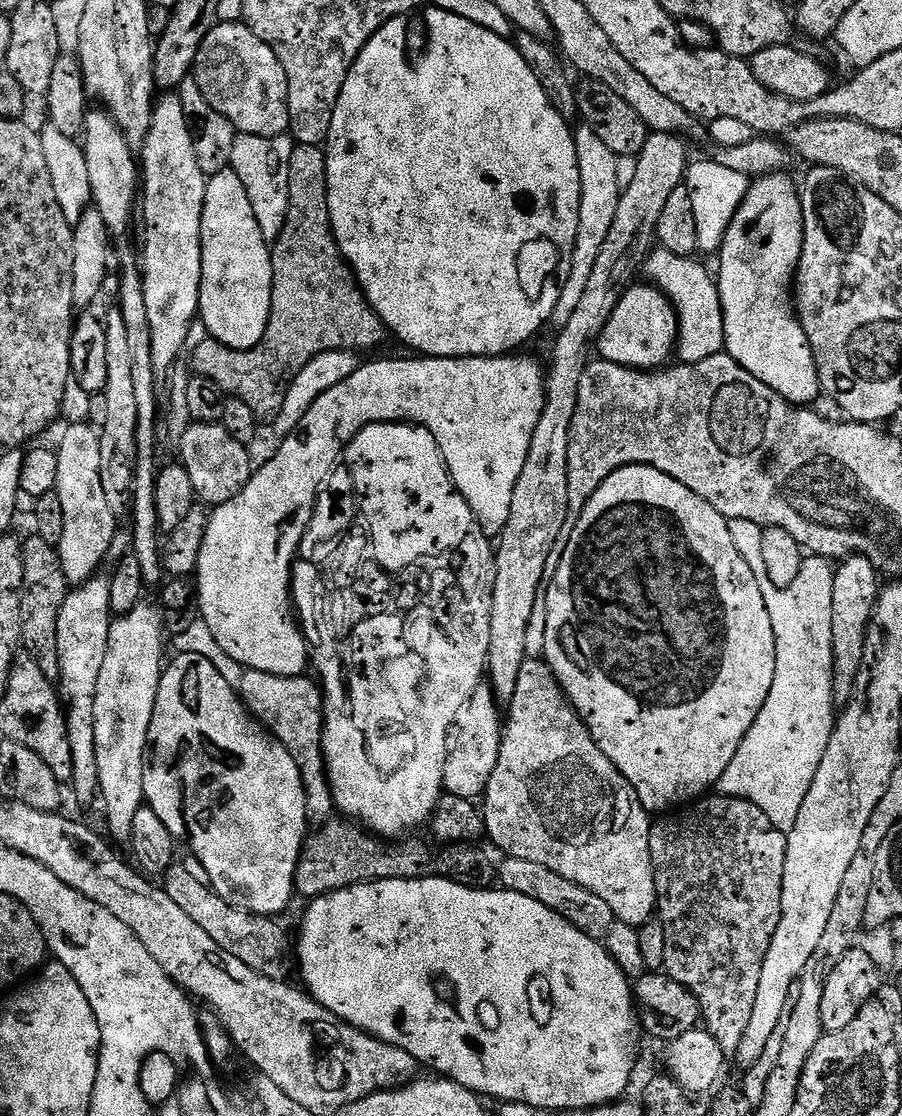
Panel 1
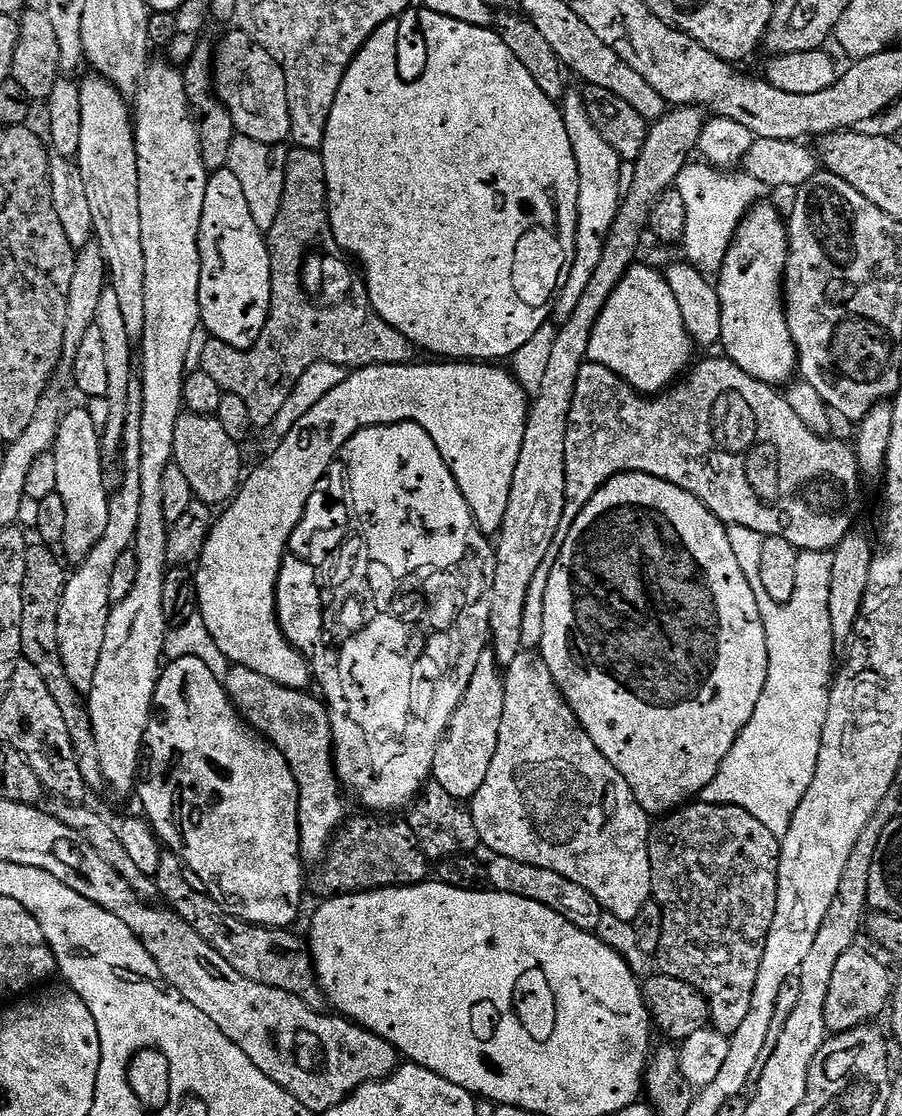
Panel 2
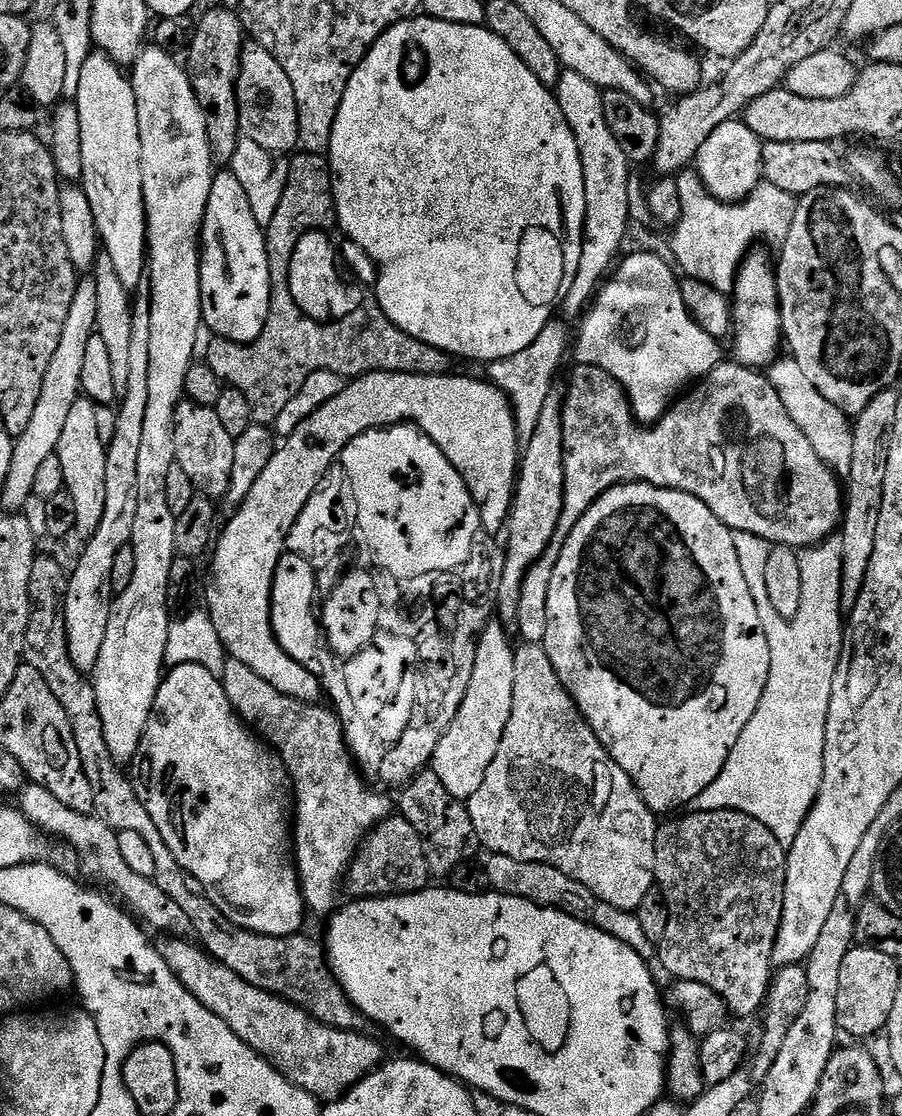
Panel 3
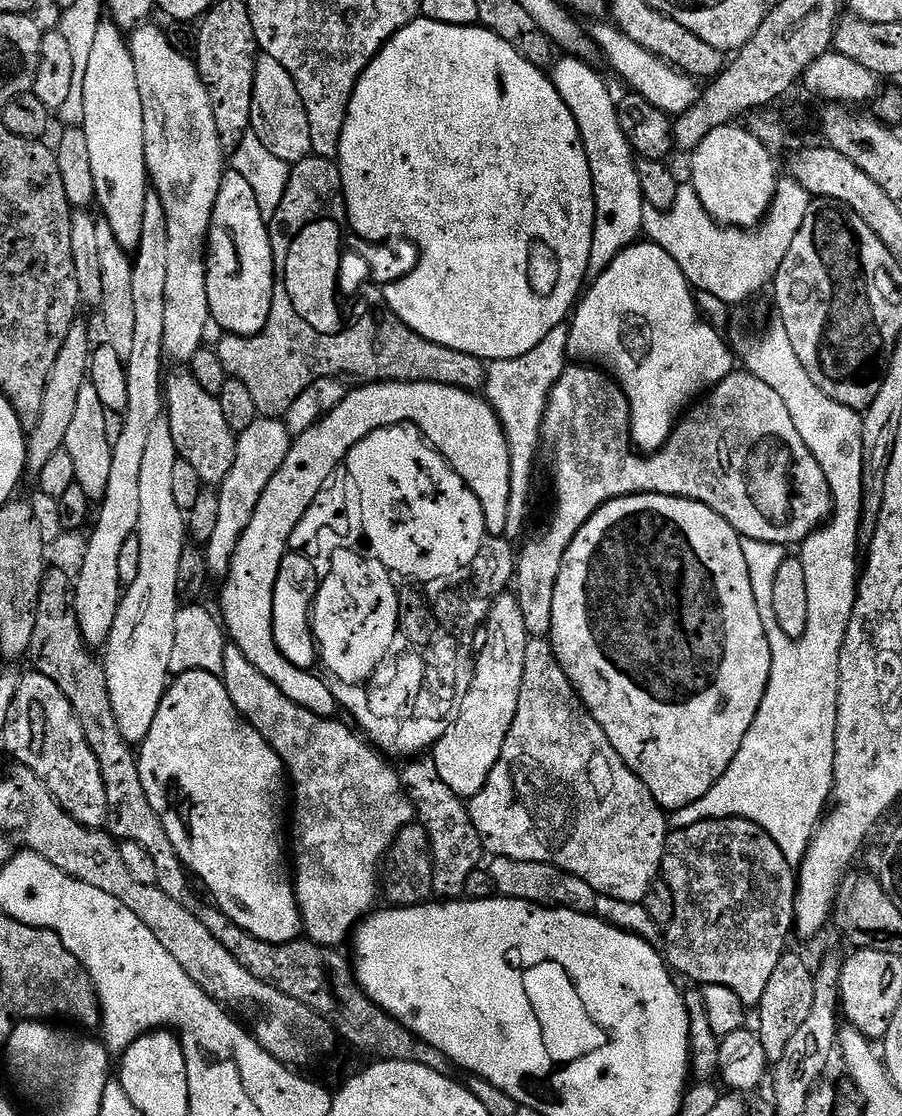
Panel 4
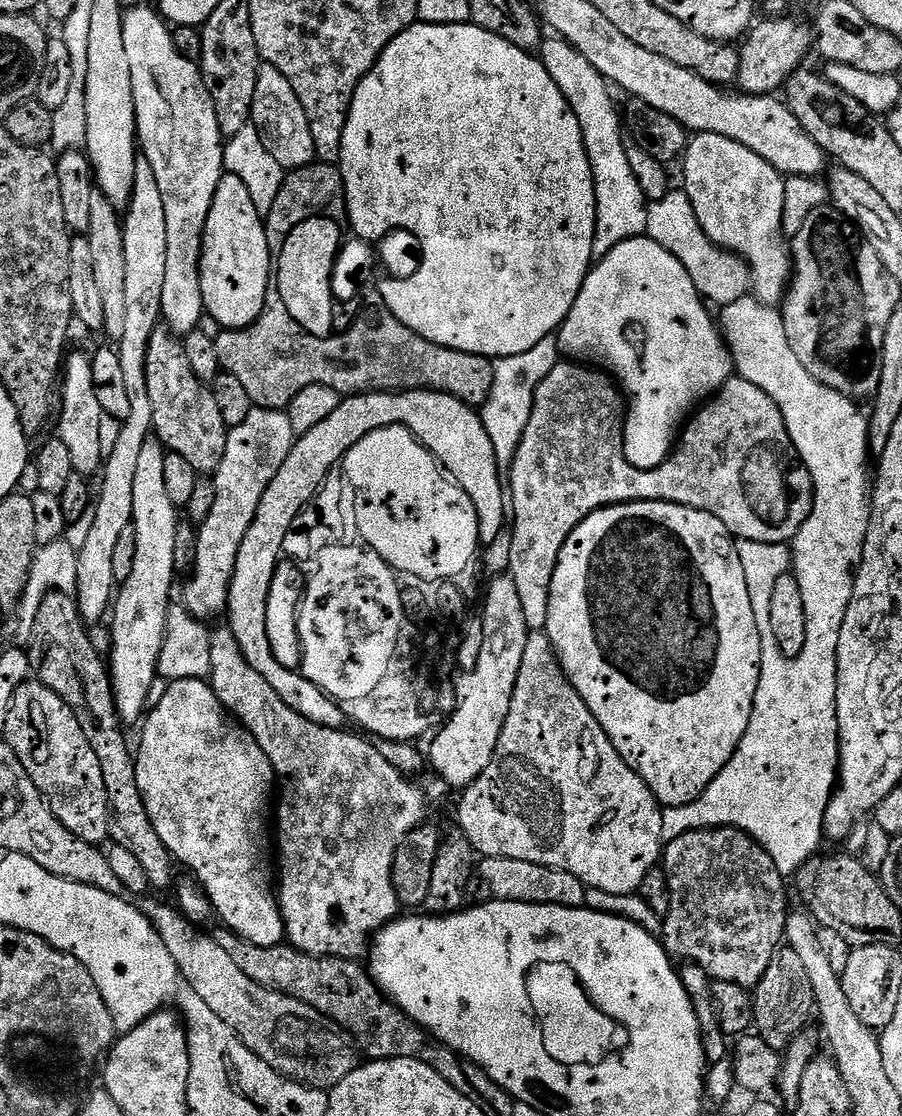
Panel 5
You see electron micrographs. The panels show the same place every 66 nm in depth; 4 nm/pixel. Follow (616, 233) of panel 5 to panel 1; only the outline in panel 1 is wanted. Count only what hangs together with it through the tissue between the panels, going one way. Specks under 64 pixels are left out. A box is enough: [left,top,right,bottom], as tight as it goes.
[551,127,622,329]

